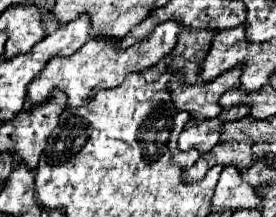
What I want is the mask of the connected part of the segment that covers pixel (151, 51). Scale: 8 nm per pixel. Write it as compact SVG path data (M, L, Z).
M169 19L167 23L157 23L157 27L151 31L149 39L143 39L141 43L135 43L133 47L127 47L125 51L121 51L119 41L109 43L109 39L89 39L73 55L51 59L45 65L45 71L41 71L41 75L27 89L27 107L39 105L45 99L49 99L49 95L51 95L51 91L55 87L59 87L59 89L63 89L67 93L67 97L69 97L67 105L69 107L81 107L97 91L121 85L123 79L127 77L127 73L145 71L147 67L155 65L161 57L165 57L175 47L179 31L181 31L181 23L177 23L173 19Z

